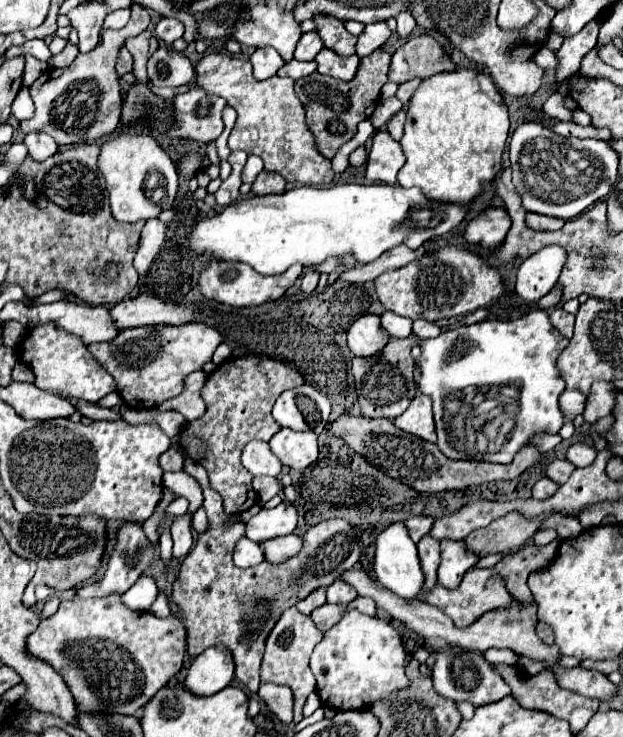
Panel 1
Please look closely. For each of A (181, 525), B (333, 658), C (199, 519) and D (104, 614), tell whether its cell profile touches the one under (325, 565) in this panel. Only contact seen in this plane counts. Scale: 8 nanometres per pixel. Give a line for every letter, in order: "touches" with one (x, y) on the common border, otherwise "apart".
A: touches (189, 550)
B: apart
C: touches (207, 519)
D: touches (185, 631)

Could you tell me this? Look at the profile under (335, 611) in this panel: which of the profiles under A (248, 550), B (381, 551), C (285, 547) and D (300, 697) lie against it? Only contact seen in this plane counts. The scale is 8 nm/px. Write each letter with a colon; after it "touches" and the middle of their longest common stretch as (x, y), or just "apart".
A: apart
B: apart
C: apart
D: touches (314, 624)

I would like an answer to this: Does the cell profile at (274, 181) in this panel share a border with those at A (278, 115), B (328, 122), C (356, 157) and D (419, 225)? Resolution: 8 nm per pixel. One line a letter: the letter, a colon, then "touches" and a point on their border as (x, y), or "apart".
A: touches (279, 175)
B: apart
C: apart
D: touches (270, 193)

